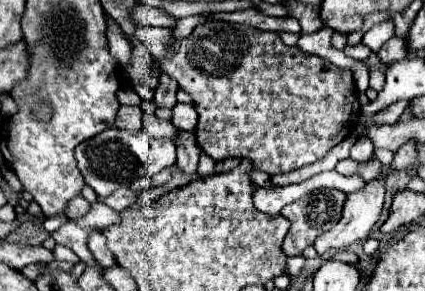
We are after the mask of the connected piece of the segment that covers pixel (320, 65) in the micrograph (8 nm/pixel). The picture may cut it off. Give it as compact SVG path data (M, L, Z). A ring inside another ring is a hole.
M205 22L177 42L171 40L171 30L161 26L137 26L137 38L161 60L161 70L191 94L199 114L195 128L197 144L217 162L225 158L247 158L257 170L267 174L297 170L323 158L333 146L349 138L359 122L361 104L351 70L305 54L297 46L285 46L277 32L261 32L229 22Z

